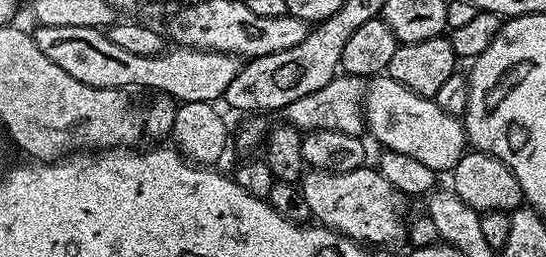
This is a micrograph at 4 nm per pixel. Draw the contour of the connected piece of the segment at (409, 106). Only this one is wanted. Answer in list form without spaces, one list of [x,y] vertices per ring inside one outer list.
[[[389,76],[368,80],[363,94],[363,119],[368,134],[372,133],[383,149],[401,151],[436,171],[450,171],[463,158],[469,142],[463,122],[437,107],[429,97],[422,97]]]

